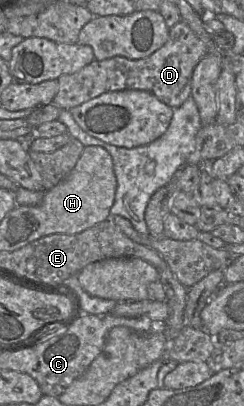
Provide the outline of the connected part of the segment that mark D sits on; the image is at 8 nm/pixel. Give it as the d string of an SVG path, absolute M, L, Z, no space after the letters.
M180 20L169 28L167 42L146 58L133 60L115 56L101 61L94 59L81 70L60 76L52 104L69 111L103 93L134 89L150 92L170 107L178 108L191 96L194 68L207 53L208 46Z

